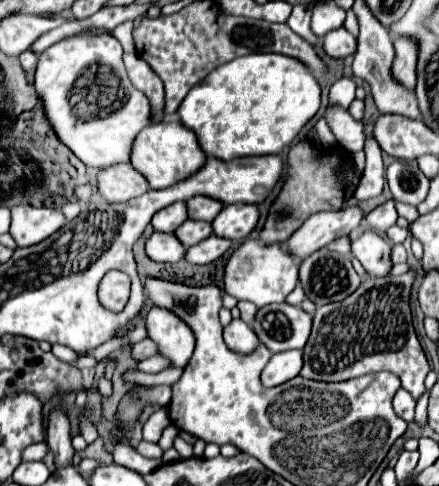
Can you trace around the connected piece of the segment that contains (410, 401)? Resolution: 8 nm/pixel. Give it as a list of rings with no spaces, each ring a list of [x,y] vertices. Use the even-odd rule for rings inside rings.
[[[399,388],[393,398],[393,408],[395,408],[397,416],[411,422],[413,414],[415,414],[415,398],[409,392],[405,392],[405,388]]]

